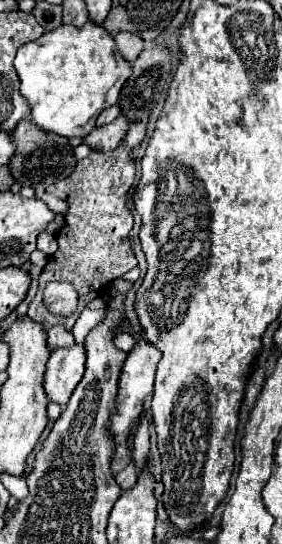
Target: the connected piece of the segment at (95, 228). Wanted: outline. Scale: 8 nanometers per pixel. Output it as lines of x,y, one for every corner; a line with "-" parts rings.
119,145
117,149
107,153
93,151
89,157
77,163
75,171
67,179
61,179
47,189
55,197
69,201
69,213
65,217
65,227
57,235
59,251
47,261
47,265
39,275
37,297
43,293
47,283
65,281
77,289
79,305
77,311
65,319
47,311
47,307
41,307
41,297
39,299
35,297
33,303
29,305
27,315
43,323
45,329
51,329
57,323
63,323
67,325
67,329
71,329
77,317
81,315
81,309
95,297
101,297
109,281
125,275
129,269
137,265
129,239
129,233
133,229
133,215
127,207
127,195
133,183
135,183
135,157
129,147

